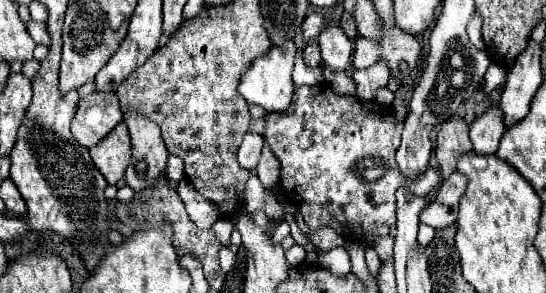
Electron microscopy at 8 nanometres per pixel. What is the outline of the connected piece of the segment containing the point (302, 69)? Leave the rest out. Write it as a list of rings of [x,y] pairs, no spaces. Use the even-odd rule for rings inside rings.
[[[298,53],[298,55],[296,55],[296,65],[294,65],[294,85],[296,85],[296,87],[302,87],[302,85],[322,83],[322,81],[324,81],[322,67],[308,69],[300,57],[302,57],[302,55]]]

